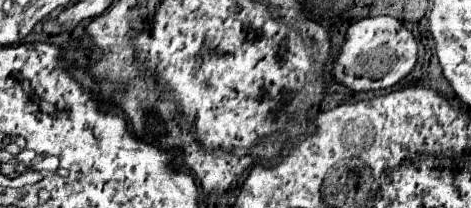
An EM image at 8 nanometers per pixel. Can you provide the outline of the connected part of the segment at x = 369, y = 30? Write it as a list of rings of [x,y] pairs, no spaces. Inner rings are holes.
[[[367,17],[357,21],[347,31],[347,41],[341,47],[337,65],[343,67],[345,77],[341,79],[355,91],[389,89],[405,79],[417,63],[417,41],[395,17]]]

